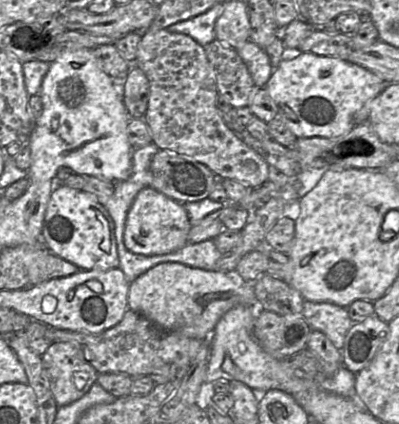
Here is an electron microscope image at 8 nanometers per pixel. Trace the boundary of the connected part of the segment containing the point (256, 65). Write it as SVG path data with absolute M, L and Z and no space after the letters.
M250 40L238 45L235 50L246 64L255 85L264 88L274 70L265 50Z

